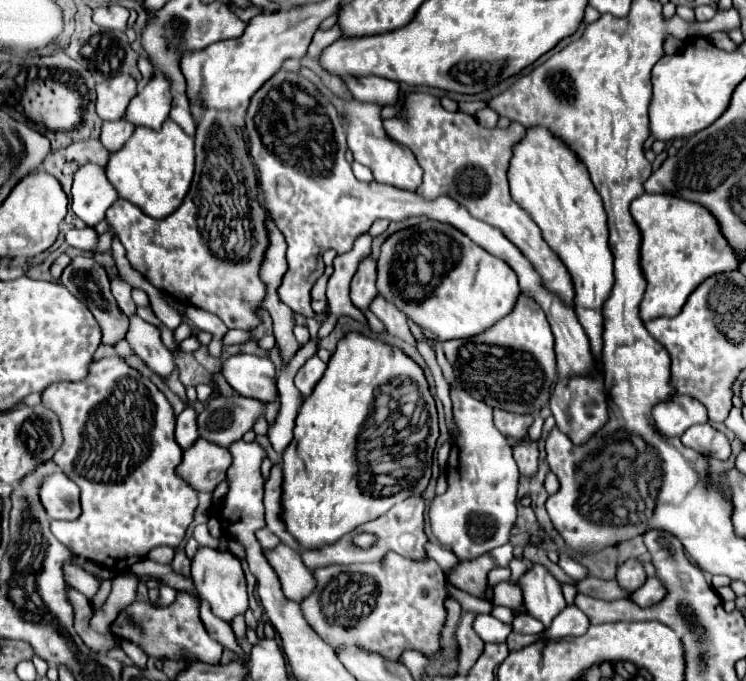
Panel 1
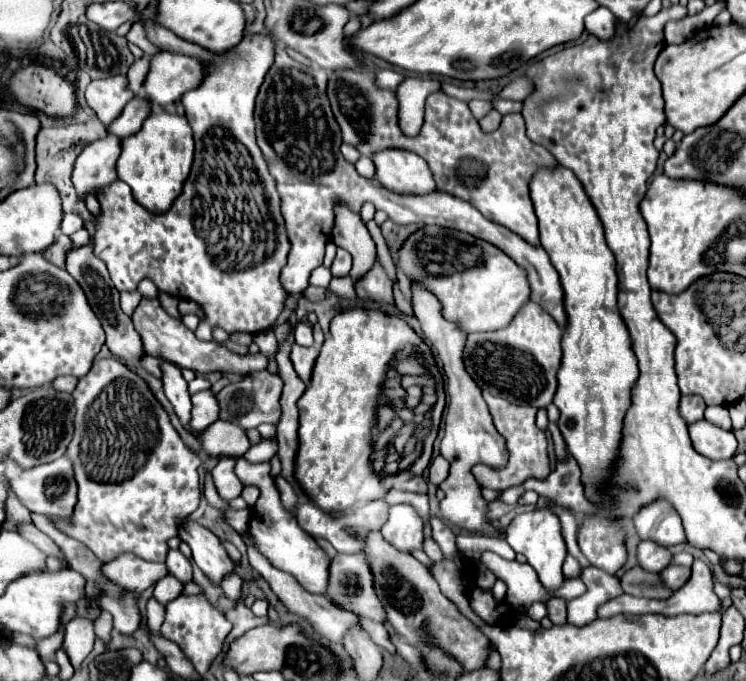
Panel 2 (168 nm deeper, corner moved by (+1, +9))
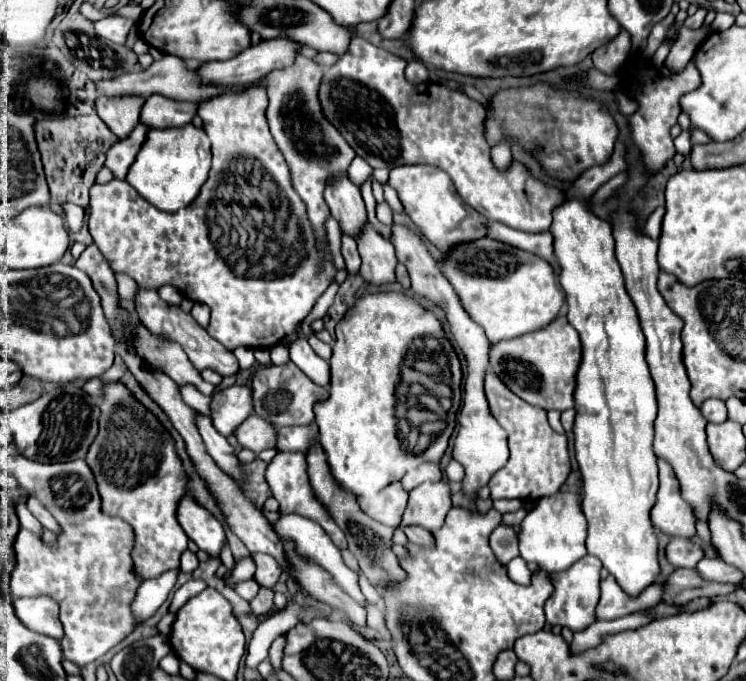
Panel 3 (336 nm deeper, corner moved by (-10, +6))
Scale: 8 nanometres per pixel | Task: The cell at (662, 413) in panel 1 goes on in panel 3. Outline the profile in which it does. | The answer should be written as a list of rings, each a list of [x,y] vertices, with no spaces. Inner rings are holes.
[[[705,400],[701,406],[703,416],[709,422],[725,422],[727,420],[727,408],[723,400]]]

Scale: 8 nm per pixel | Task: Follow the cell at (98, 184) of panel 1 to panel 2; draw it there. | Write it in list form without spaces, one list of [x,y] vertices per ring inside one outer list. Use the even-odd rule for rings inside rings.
[[[106,135],[104,139],[92,141],[78,155],[72,171],[72,183],[78,197],[84,201],[88,195],[98,197],[100,187],[116,181],[116,159],[120,155],[120,139]]]

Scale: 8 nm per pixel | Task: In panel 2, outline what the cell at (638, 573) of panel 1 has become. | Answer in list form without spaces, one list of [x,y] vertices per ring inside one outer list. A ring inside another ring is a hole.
[[[640,541],[638,551],[636,551],[638,567],[644,567],[644,571],[662,571],[664,567],[670,565],[670,551],[666,547],[656,545],[654,541]]]

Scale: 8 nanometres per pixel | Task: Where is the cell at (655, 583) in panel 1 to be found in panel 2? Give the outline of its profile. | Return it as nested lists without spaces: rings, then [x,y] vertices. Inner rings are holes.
[[[668,565],[664,571],[660,571],[660,577],[664,579],[664,583],[668,583],[668,587],[672,587],[672,591],[676,591],[676,589],[680,589],[688,581],[690,567]]]

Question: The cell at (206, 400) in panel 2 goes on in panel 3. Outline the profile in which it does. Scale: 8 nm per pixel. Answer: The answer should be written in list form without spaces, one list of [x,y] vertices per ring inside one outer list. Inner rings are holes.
[[[229,386],[213,394],[211,400],[211,420],[219,434],[231,436],[251,414],[251,388],[249,386]]]

